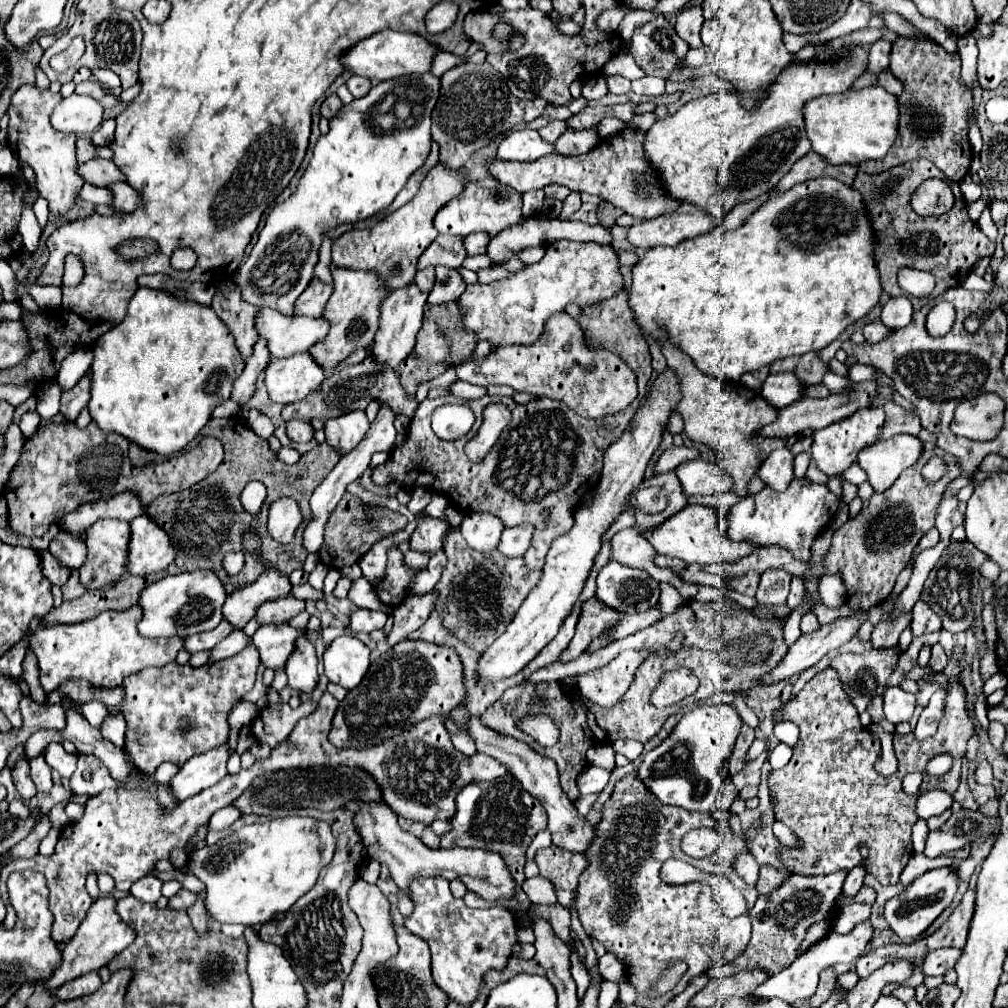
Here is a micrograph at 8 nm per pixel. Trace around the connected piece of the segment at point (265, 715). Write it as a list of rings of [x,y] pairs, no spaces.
[[[306,701],[298,709],[292,709],[288,703],[276,703],[266,705],[260,709],[258,717],[252,721],[252,733],[258,741],[268,743],[272,749],[276,749],[280,743],[286,741],[288,733],[294,729],[294,725],[302,719],[314,713],[318,703]]]

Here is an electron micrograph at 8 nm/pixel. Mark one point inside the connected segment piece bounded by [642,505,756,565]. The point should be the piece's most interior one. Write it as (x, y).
(692, 535)

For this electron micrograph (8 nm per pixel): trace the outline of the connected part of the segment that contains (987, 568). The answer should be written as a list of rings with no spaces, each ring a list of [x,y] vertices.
[[[986,561],[980,566],[979,571],[984,578],[995,582],[1001,572],[999,568],[999,565],[995,561]]]

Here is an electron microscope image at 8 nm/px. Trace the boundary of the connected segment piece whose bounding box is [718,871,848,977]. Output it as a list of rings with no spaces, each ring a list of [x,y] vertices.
[[[844,871],[832,873],[832,875],[818,875],[818,877],[790,875],[778,887],[778,891],[770,895],[760,895],[756,905],[750,909],[752,939],[744,955],[728,965],[722,965],[718,971],[718,977],[730,977],[746,969],[762,969],[764,973],[774,975],[786,969],[788,965],[792,965],[800,955],[800,943],[804,941],[806,929],[818,921],[824,921],[826,913],[834,909],[834,899],[838,899],[846,875],[848,873]]]

